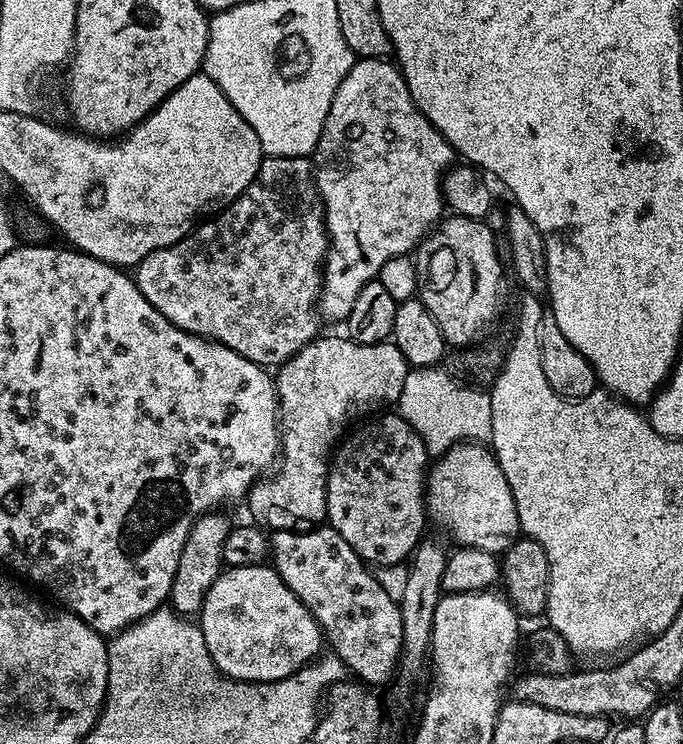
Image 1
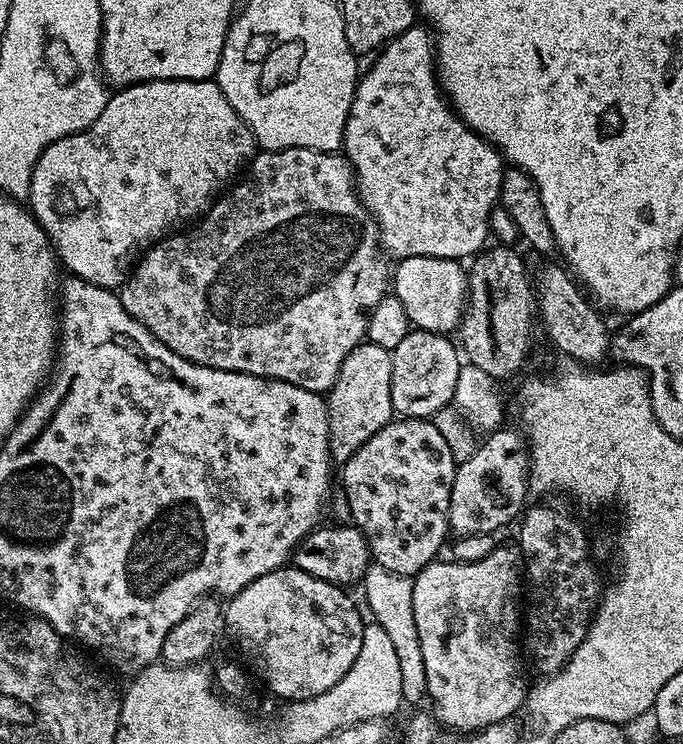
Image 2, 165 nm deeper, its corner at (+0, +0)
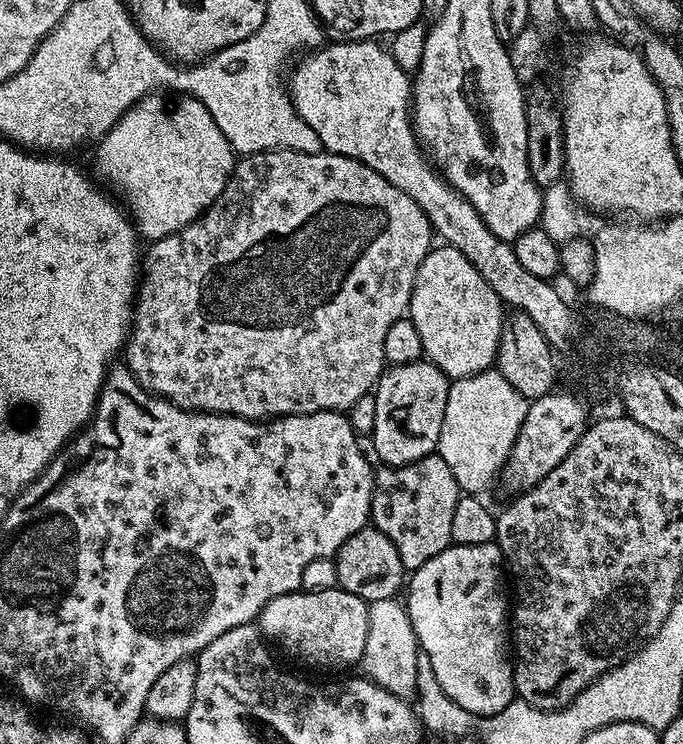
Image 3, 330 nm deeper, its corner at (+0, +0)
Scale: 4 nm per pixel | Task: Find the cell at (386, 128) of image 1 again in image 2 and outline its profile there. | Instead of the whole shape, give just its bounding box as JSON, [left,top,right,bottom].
[342,27,506,261]

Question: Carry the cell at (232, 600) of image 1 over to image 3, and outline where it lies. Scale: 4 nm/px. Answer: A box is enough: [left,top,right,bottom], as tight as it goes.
[258,587,369,668]

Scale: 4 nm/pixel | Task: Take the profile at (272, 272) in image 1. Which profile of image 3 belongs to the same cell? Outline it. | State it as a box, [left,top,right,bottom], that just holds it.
[126,148,434,421]

